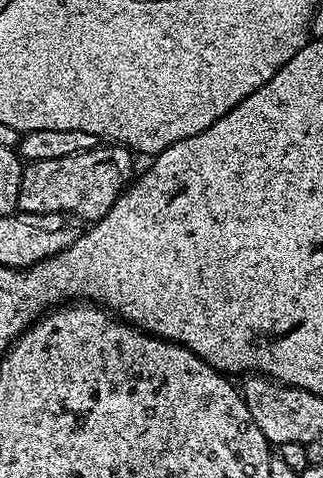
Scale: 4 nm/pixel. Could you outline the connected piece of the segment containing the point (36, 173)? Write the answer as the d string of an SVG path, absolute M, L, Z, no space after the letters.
M99 144L87 152L75 152L75 156L30 162L21 171L17 210L23 214L67 214L92 224L112 208L121 191L134 181L132 157L127 146Z

